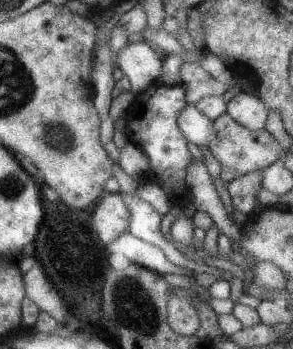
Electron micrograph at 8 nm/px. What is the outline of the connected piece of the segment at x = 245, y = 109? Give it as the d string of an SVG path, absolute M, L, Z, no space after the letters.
M240 91L227 101L226 113L241 126L258 131L265 128L268 110L258 96Z

